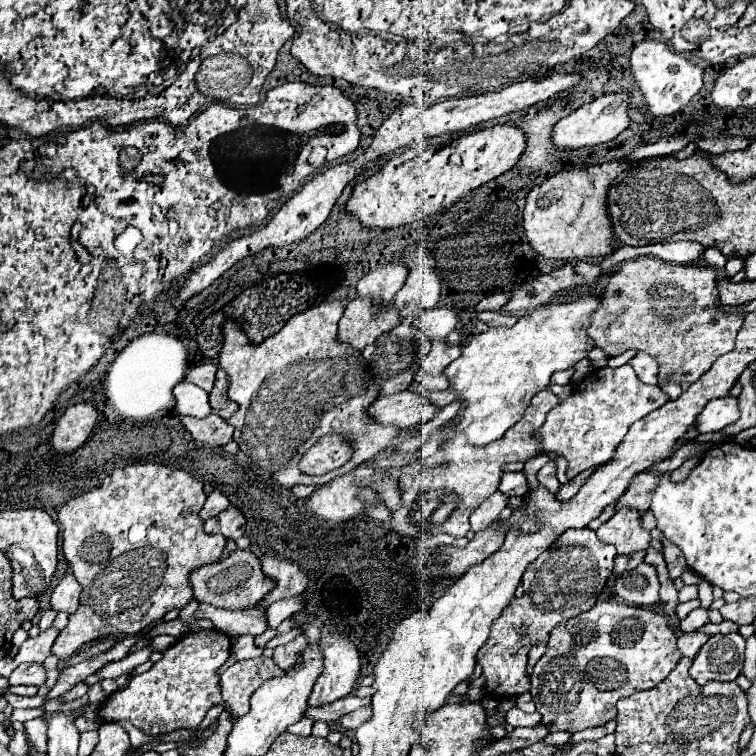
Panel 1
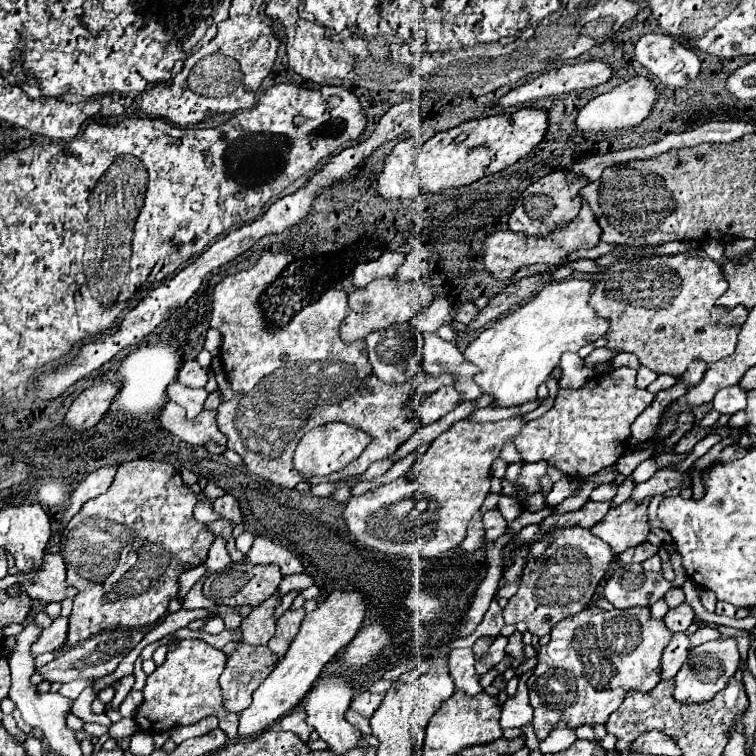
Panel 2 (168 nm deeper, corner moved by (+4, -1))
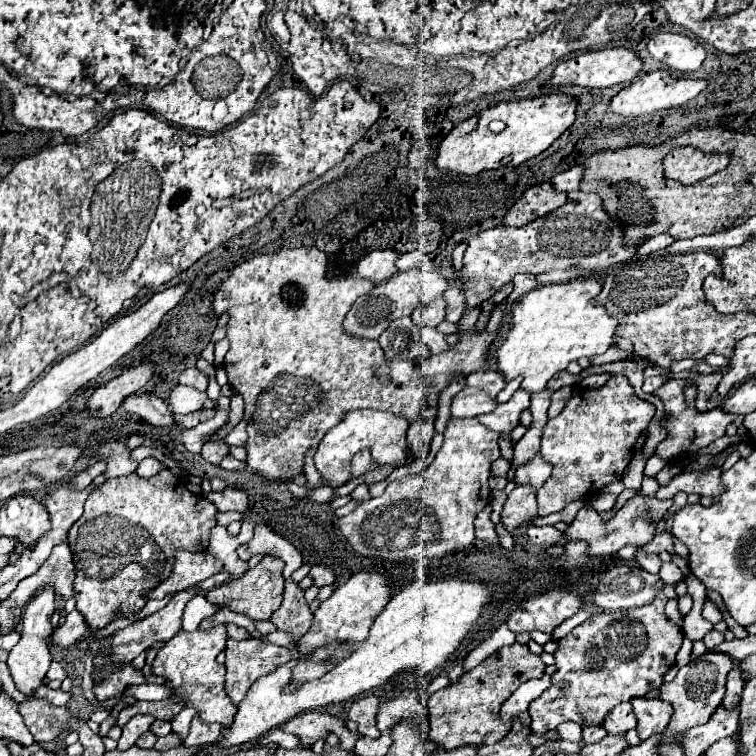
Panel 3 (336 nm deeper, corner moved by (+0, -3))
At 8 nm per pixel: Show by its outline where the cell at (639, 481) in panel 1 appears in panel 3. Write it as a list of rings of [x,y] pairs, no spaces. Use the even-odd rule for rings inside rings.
[[[706,469],[706,471],[686,471],[676,475],[668,485],[658,487],[658,491],[654,493],[656,499],[672,499],[674,493],[684,491],[684,493],[696,493],[700,497],[718,497],[722,491],[722,483],[720,483],[720,475],[722,469]]]

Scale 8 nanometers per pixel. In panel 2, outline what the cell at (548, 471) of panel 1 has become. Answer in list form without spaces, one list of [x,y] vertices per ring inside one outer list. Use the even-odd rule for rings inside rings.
[[[538,461],[538,463],[524,463],[522,465],[522,471],[520,471],[520,485],[524,485],[524,489],[528,489],[528,495],[536,493],[540,487],[540,479],[544,477],[546,473],[546,467],[548,463],[544,461]]]

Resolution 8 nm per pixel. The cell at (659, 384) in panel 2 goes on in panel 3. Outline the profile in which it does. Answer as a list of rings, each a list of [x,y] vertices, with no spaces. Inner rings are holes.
[[[670,379],[666,381],[660,389],[654,391],[654,395],[660,397],[660,401],[664,403],[664,409],[666,409],[666,415],[670,417],[668,419],[668,425],[666,425],[666,431],[668,431],[668,437],[658,443],[656,447],[656,455],[664,457],[664,459],[672,459],[680,453],[696,453],[700,447],[706,447],[708,443],[716,441],[718,437],[724,435],[726,427],[734,421],[734,415],[728,415],[724,413],[720,407],[712,409],[712,411],[696,411],[696,409],[690,409],[686,407],[686,401],[684,401],[684,385],[688,385],[688,381],[682,381],[682,379]]]

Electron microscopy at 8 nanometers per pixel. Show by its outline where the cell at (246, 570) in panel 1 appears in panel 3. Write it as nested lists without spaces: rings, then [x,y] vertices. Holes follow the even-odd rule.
[[[264,557],[254,569],[248,569],[242,577],[230,579],[224,585],[218,585],[210,591],[204,593],[204,597],[210,603],[216,603],[220,607],[228,607],[230,611],[244,613],[252,619],[270,619],[270,615],[280,607],[282,603],[282,591],[284,591],[284,577],[282,577],[284,561],[282,559],[272,559]]]

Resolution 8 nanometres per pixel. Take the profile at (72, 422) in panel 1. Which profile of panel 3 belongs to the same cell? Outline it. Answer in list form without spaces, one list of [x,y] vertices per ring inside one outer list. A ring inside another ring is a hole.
[[[142,363],[134,369],[124,371],[120,377],[108,381],[106,385],[98,387],[92,397],[88,399],[88,413],[92,417],[110,417],[120,405],[122,401],[136,393],[138,389],[142,389],[148,379],[152,377],[152,365],[150,363]]]

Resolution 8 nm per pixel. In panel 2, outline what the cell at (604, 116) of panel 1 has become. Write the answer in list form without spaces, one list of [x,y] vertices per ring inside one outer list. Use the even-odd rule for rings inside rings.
[[[632,77],[624,81],[622,85],[614,87],[610,93],[594,97],[580,113],[576,119],[576,125],[580,131],[586,133],[598,133],[598,131],[612,131],[612,129],[624,129],[642,123],[654,109],[654,103],[658,101],[658,91],[656,83],[652,83],[646,77]]]

